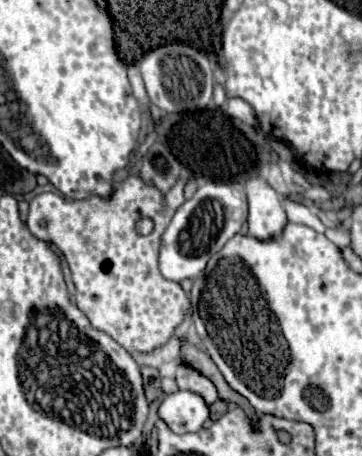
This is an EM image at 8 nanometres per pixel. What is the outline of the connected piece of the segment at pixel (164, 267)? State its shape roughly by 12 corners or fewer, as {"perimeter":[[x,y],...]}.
{"perimeter":[[206,181],[162,235],[160,273],[198,277],[248,217],[240,183]]}

